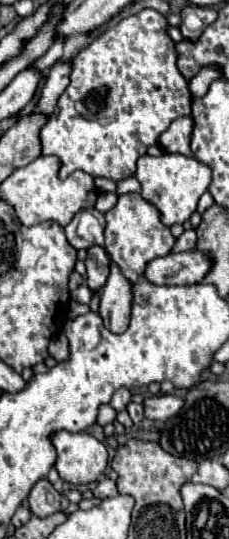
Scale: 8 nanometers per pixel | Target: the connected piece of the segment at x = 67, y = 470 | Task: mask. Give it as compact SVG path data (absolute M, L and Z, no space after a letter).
M52 433L56 449L56 471L70 485L86 485L98 481L108 465L106 447L90 433Z

